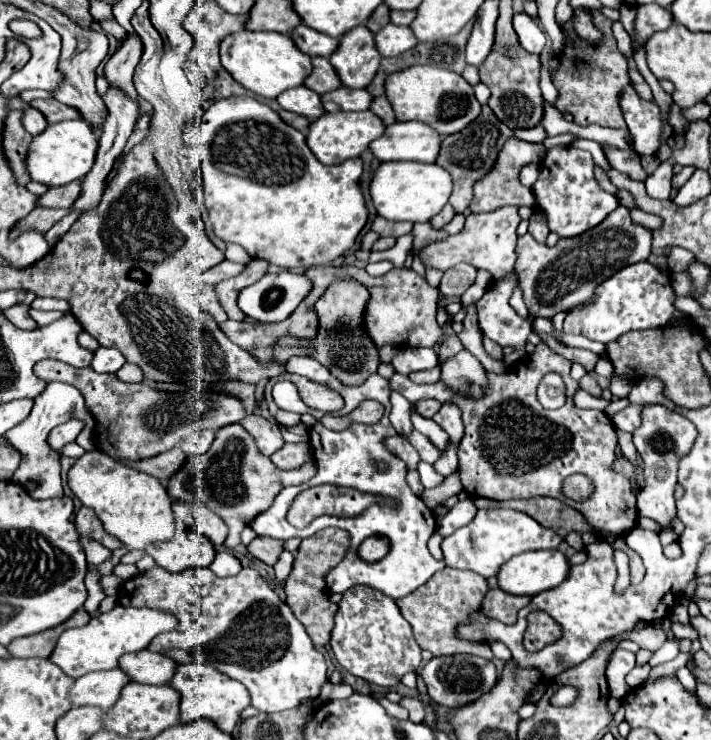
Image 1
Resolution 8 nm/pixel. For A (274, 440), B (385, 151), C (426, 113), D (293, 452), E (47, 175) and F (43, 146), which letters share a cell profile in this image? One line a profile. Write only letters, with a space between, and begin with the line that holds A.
A
B
C
D
E F

